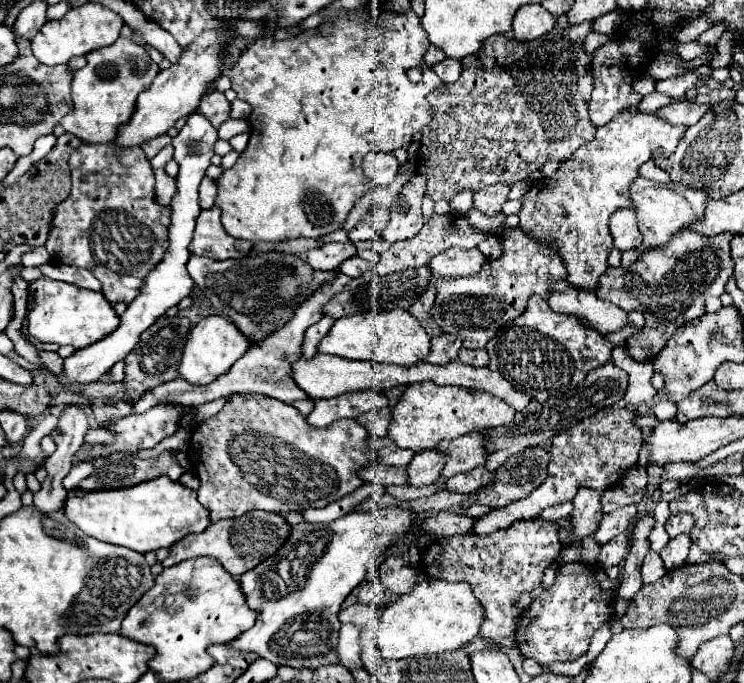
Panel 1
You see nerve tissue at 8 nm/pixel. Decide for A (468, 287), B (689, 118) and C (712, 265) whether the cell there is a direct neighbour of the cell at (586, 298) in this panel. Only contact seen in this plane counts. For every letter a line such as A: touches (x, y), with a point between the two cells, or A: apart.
A: touches (550, 285)
B: apart
C: touches (610, 302)

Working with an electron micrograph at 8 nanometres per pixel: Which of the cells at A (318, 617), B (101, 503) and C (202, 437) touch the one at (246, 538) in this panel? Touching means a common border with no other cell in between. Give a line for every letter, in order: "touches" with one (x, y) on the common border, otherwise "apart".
A: touches (269, 556)
B: touches (189, 534)
C: touches (248, 511)

